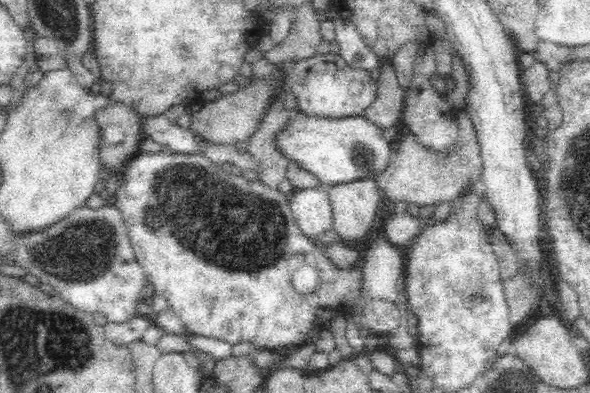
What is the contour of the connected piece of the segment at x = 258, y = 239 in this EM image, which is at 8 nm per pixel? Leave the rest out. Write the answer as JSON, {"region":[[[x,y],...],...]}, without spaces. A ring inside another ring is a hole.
{"region":[[[177,151],[164,154],[164,152],[140,152],[130,160],[126,166],[124,179],[119,184],[116,200],[112,204],[119,210],[122,222],[128,233],[130,242],[134,247],[138,262],[146,272],[147,280],[156,285],[156,293],[166,297],[170,308],[182,319],[185,331],[196,336],[212,337],[222,340],[230,345],[240,342],[250,342],[256,349],[275,350],[278,346],[295,344],[300,346],[308,339],[308,334],[314,329],[318,310],[328,310],[338,312],[343,317],[353,316],[357,320],[360,328],[368,329],[371,336],[378,338],[392,337],[395,330],[400,326],[400,313],[397,305],[392,299],[382,299],[370,297],[366,293],[366,257],[361,254],[353,263],[347,267],[342,267],[338,263],[328,259],[321,245],[302,233],[302,229],[296,223],[289,196],[282,194],[278,189],[274,189],[257,181],[248,181],[240,174],[224,170],[221,165],[212,164],[209,160],[201,156],[190,156],[180,154]]]}

